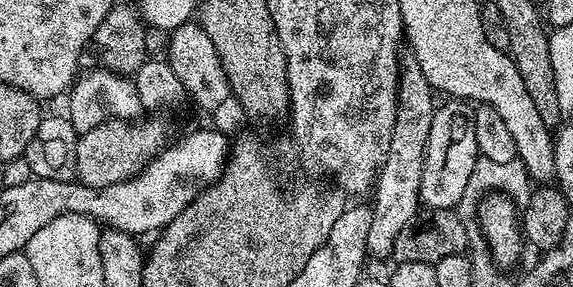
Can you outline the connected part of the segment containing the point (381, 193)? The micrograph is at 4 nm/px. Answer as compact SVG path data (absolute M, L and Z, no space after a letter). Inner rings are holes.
M403 52L398 59L398 94L396 95L396 123L392 126L392 143L388 143L388 155L372 190L370 214L372 223L368 230L367 254L371 258L387 257L394 252L396 235L415 224L420 210L420 175L424 175L424 151L428 147L428 131L432 131L432 119L436 108L435 90L430 88L416 55Z

